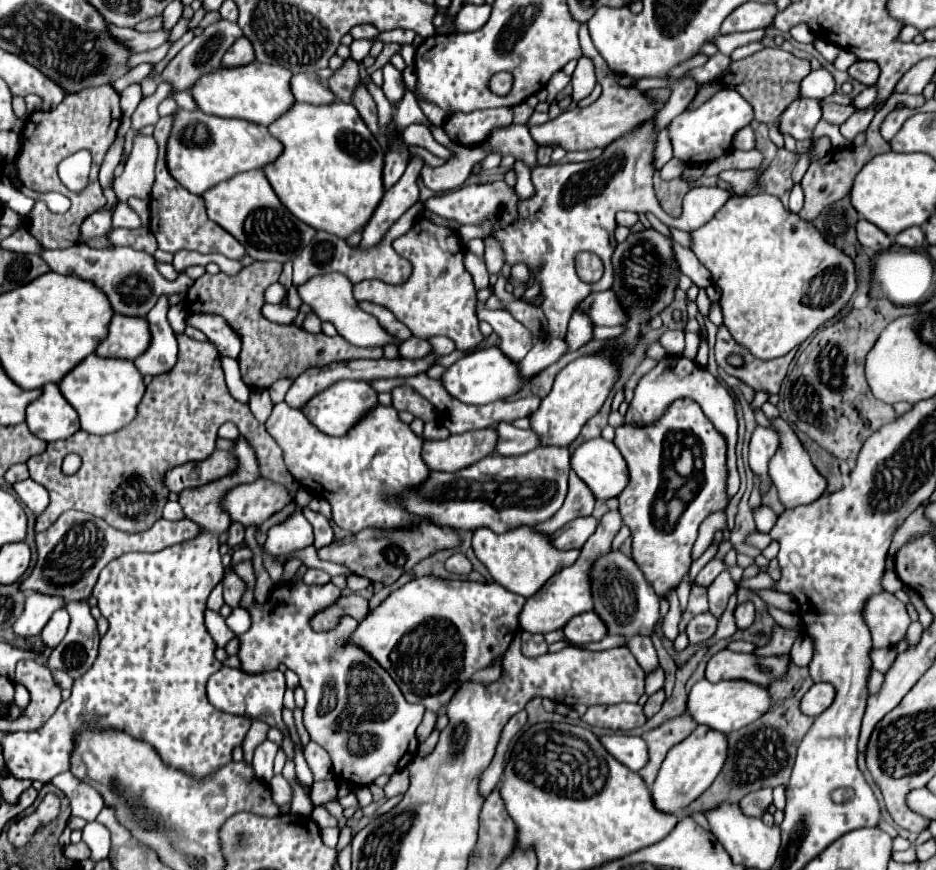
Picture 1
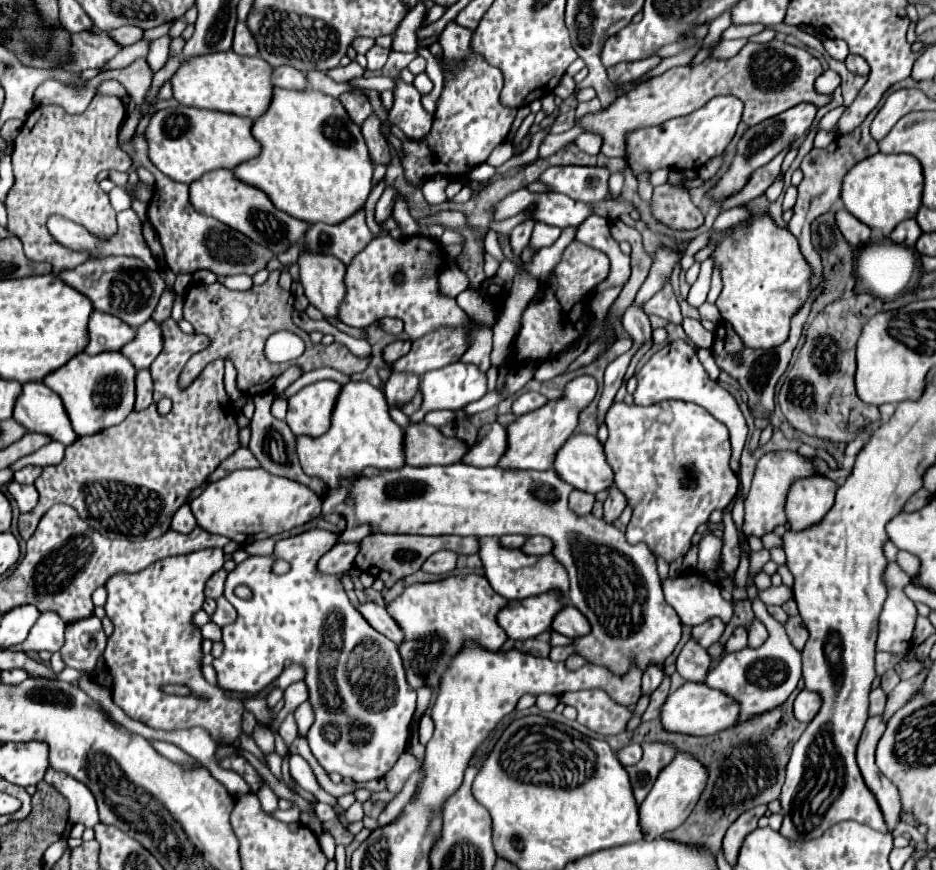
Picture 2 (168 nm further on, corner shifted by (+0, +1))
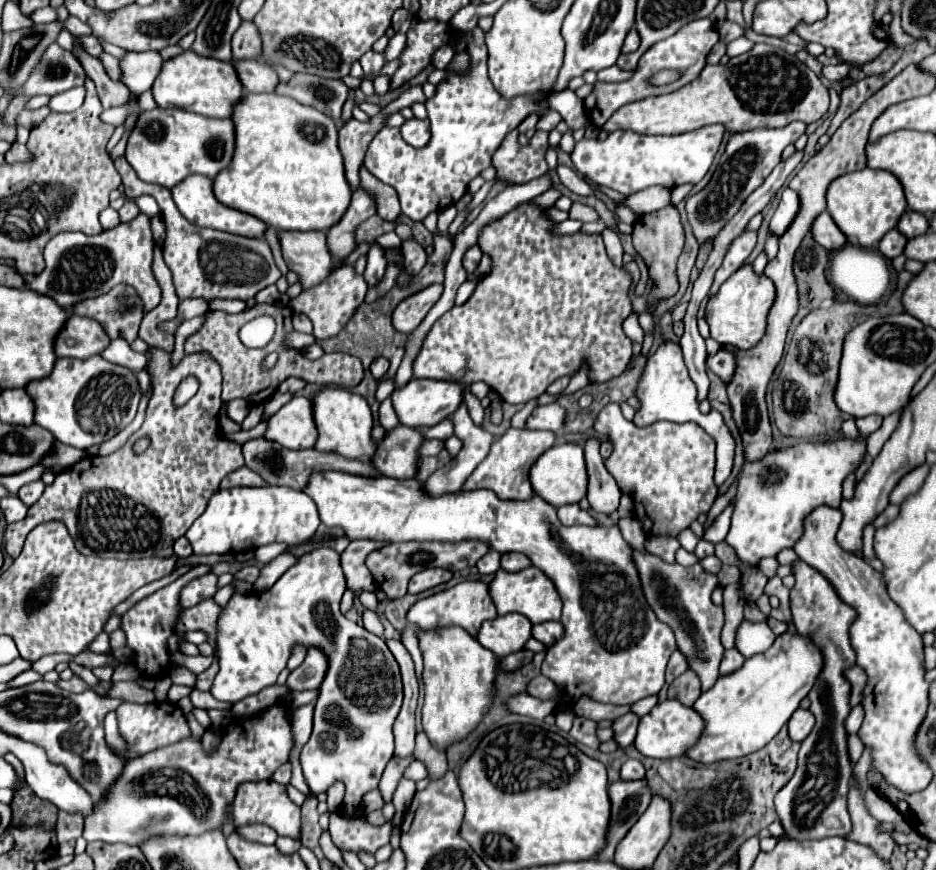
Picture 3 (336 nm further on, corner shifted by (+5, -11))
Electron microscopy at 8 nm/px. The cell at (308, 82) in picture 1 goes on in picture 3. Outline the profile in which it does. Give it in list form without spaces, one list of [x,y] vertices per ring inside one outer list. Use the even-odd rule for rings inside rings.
[[[232,60],[232,66],[246,92],[274,92],[278,74],[262,60]]]

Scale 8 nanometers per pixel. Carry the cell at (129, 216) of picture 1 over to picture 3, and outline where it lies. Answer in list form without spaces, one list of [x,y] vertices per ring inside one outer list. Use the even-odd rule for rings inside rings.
[[[138,214],[130,222],[120,222],[110,230],[86,236],[84,232],[62,232],[54,236],[44,250],[46,268],[40,274],[24,274],[24,282],[30,290],[50,296],[64,310],[72,310],[78,302],[98,298],[110,292],[118,284],[132,286],[144,304],[144,314],[160,304],[162,292],[152,274],[154,238],[150,228],[150,216]]]

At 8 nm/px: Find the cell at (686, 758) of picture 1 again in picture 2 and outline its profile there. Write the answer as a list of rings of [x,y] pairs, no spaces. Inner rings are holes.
[[[677,750],[671,764],[659,772],[651,792],[639,806],[641,824],[643,824],[643,830],[647,830],[647,840],[661,836],[665,832],[671,832],[677,826],[681,826],[681,822],[685,822],[685,818],[691,814],[695,804],[699,802],[699,796],[705,790],[707,778],[709,778],[707,766],[703,766],[693,754]]]

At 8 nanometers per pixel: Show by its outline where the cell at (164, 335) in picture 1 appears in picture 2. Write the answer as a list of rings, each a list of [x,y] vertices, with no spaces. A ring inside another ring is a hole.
[[[147,320],[143,326],[137,328],[137,336],[129,342],[121,352],[131,360],[137,370],[145,370],[153,364],[153,360],[163,350],[163,332],[161,324],[155,320]]]

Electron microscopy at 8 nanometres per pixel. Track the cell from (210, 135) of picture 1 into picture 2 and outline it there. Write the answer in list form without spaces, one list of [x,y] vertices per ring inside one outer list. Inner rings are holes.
[[[165,108],[155,112],[147,126],[149,158],[151,162],[175,182],[191,184],[211,170],[233,170],[247,158],[255,158],[261,152],[261,144],[251,134],[253,120],[237,114],[199,110],[199,108]]]

